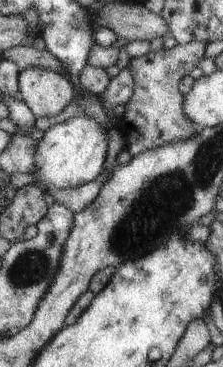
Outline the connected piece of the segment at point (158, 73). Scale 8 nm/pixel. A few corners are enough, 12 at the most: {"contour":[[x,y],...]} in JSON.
{"contour":[[204,41],[130,58],[120,125],[131,157],[190,139],[182,77]]}

